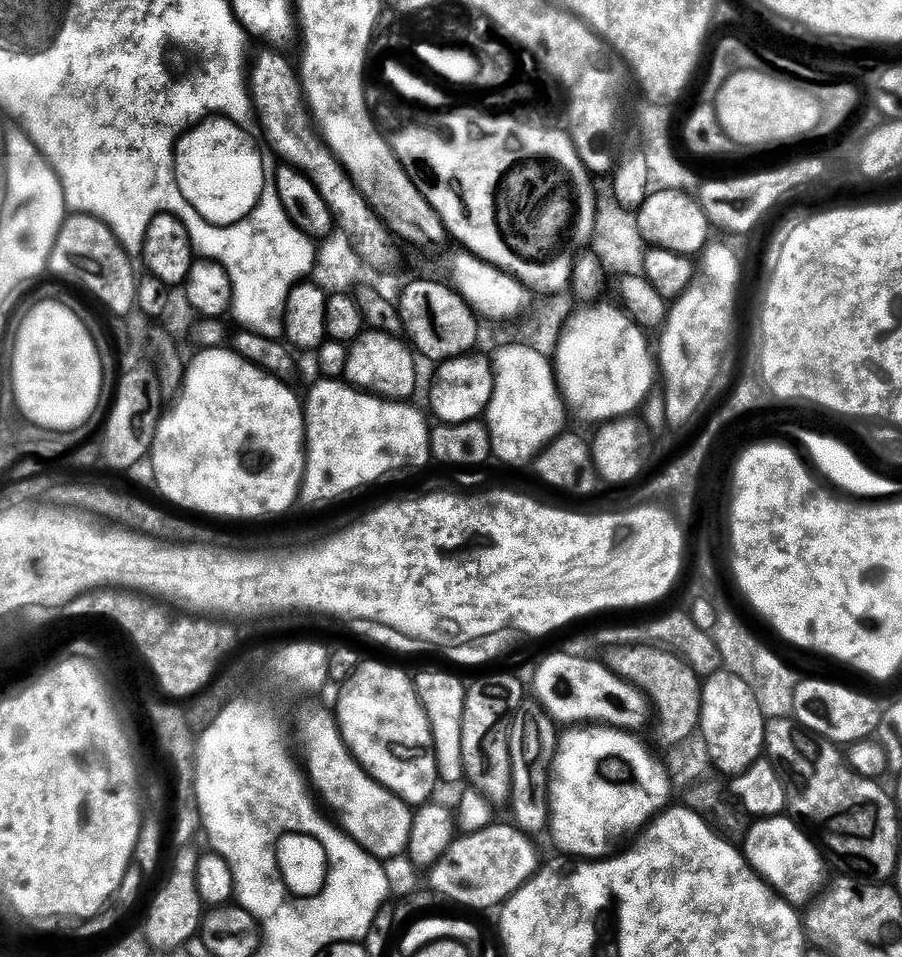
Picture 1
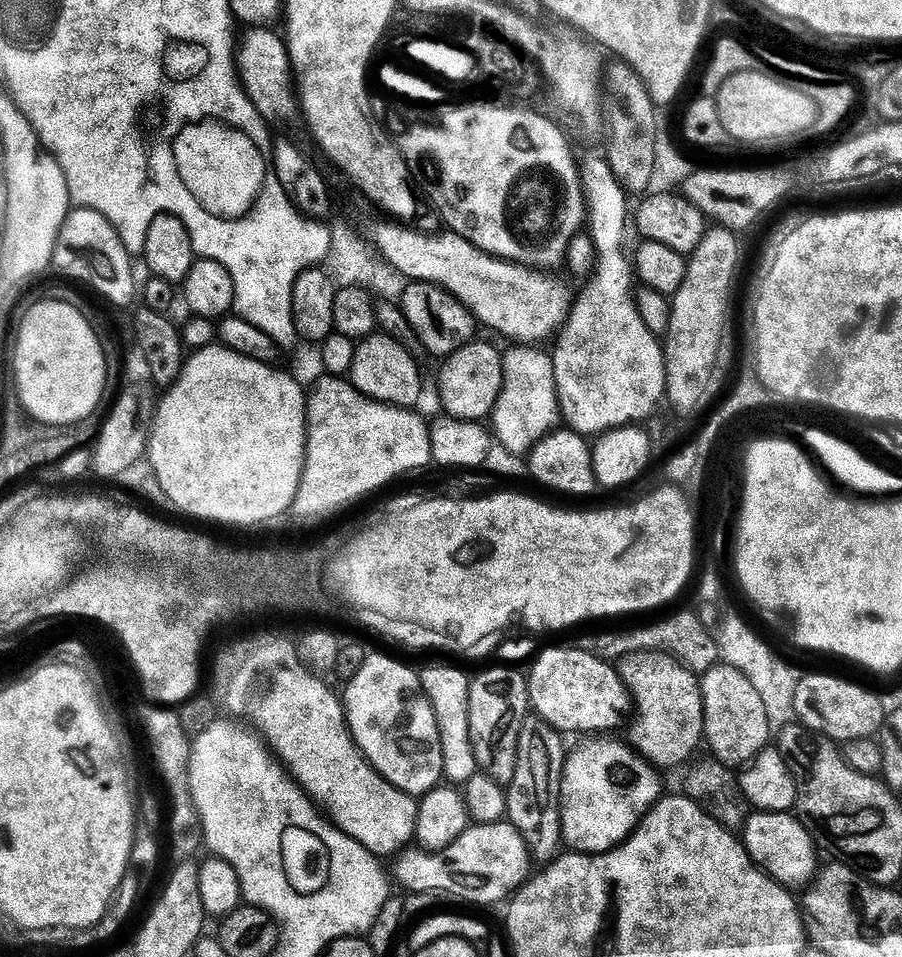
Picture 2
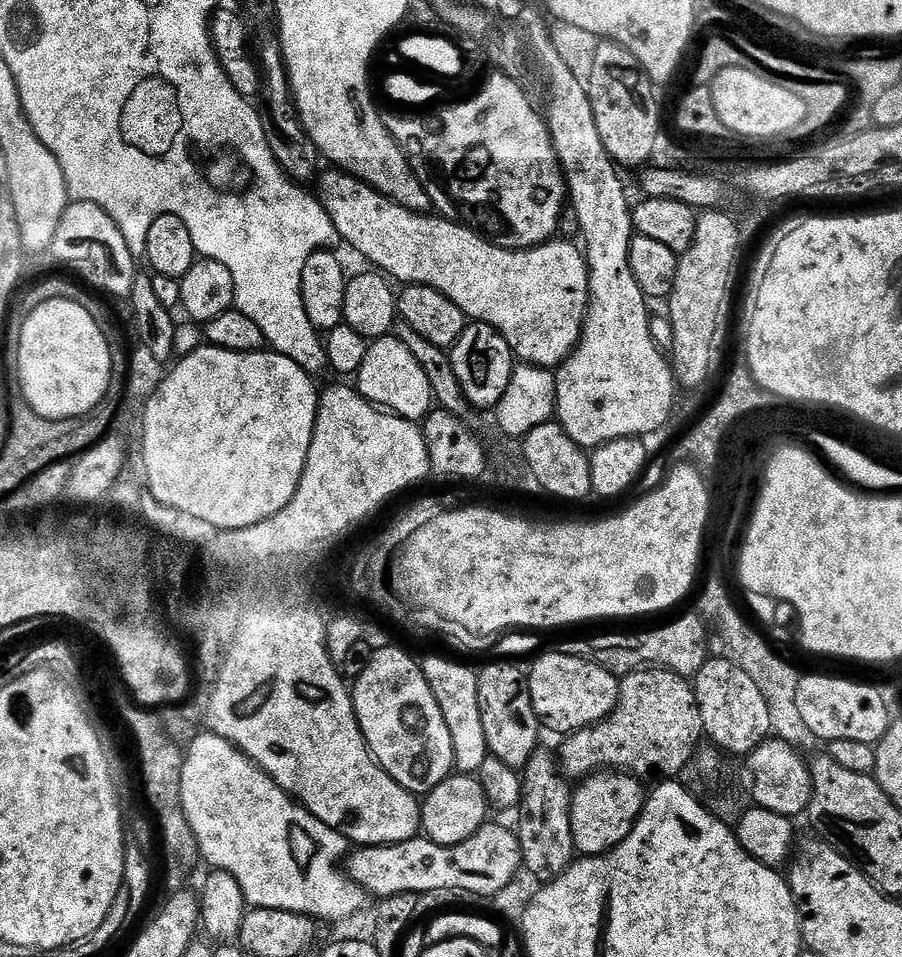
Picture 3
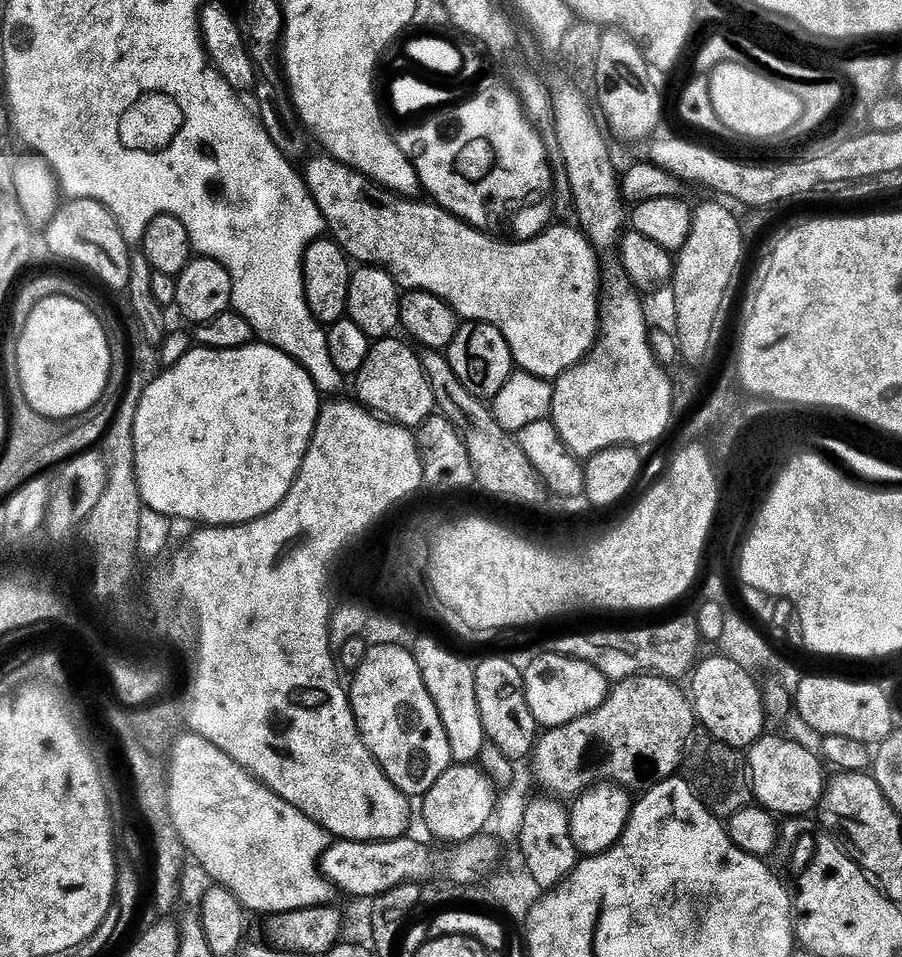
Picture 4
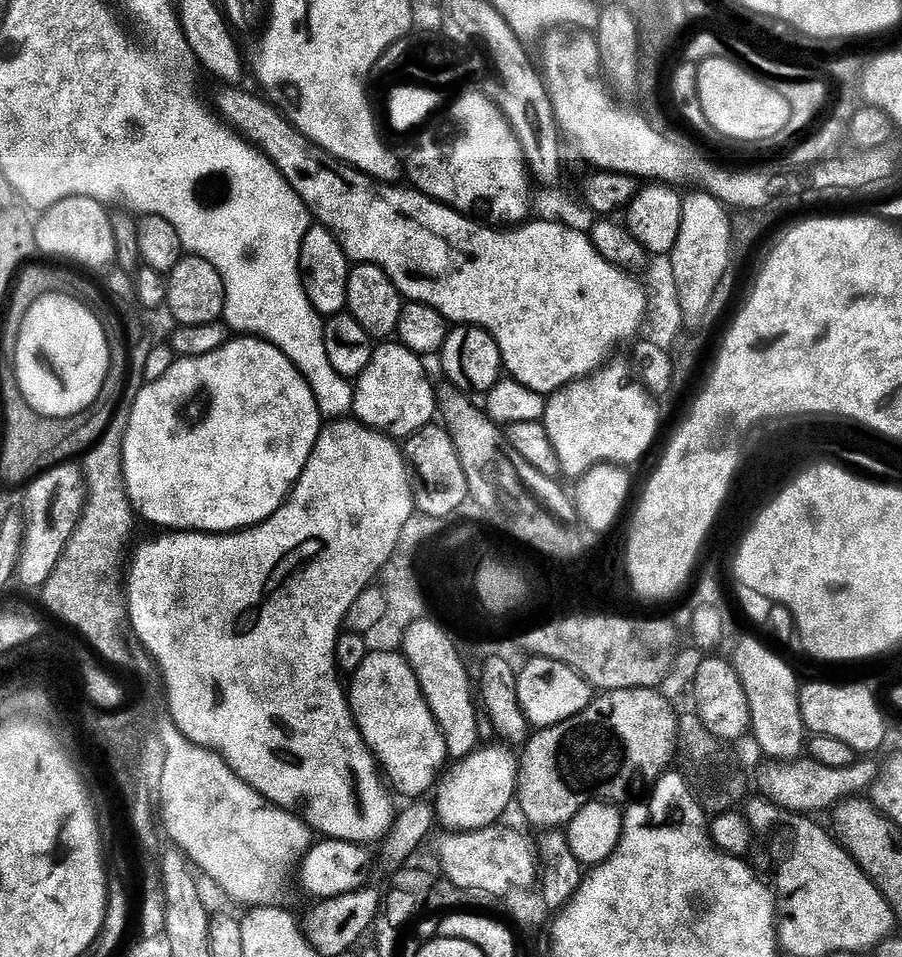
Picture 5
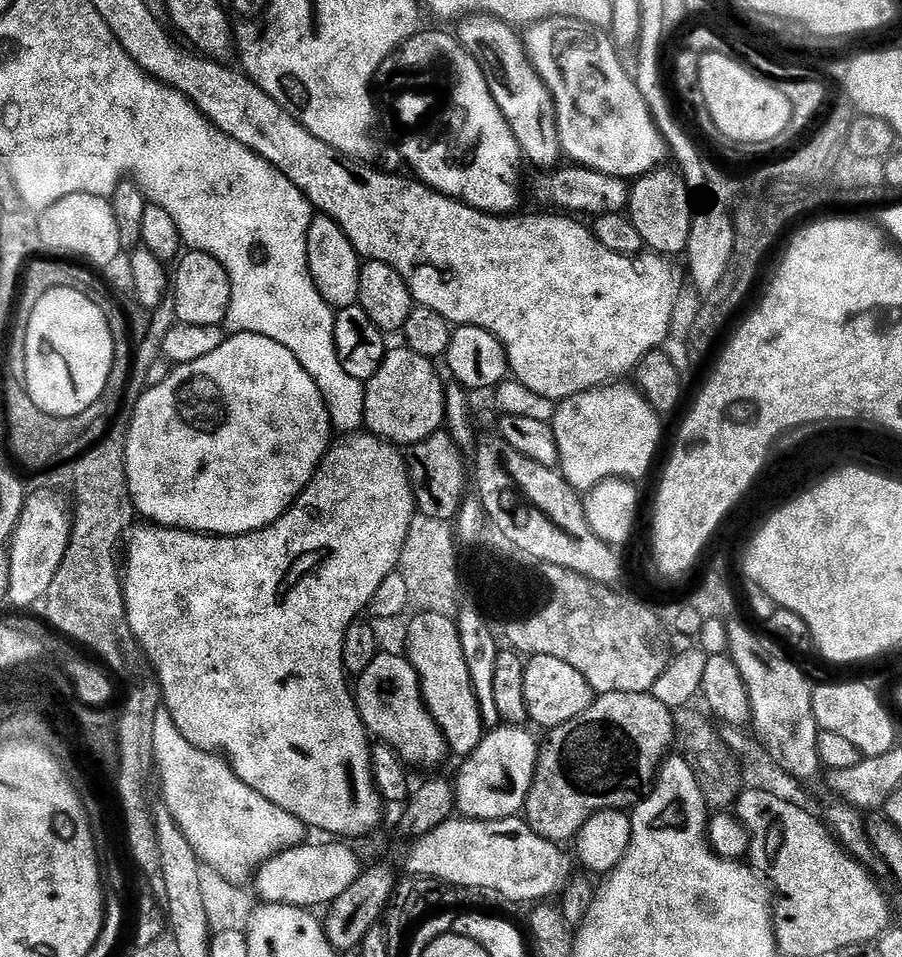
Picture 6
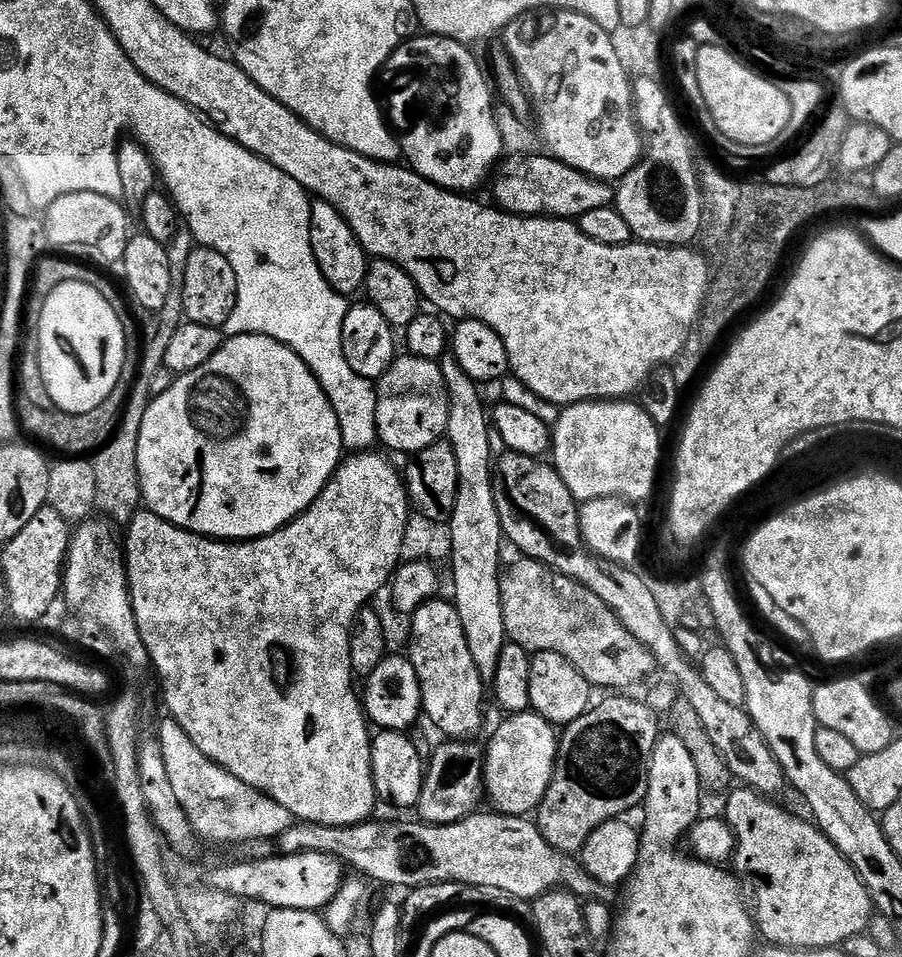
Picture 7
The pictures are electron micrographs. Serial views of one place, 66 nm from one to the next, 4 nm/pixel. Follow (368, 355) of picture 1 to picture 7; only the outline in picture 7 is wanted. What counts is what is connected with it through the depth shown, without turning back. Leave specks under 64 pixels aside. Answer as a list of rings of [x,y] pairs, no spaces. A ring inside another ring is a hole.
[[[411,354],[397,355],[376,384],[376,435],[385,449],[415,454],[445,439],[450,406],[446,382],[435,360],[423,360]]]

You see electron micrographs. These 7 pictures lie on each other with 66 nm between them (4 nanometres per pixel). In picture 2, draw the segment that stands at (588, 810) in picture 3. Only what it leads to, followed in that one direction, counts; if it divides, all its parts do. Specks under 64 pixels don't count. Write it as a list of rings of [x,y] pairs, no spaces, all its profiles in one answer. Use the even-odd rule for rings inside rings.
[[[600,742],[589,748],[580,748],[567,757],[561,782],[560,818],[563,843],[574,852],[589,856],[599,856],[620,847],[640,825],[644,815],[661,799],[661,773],[647,760],[636,755],[627,745],[618,746],[614,742]]]

